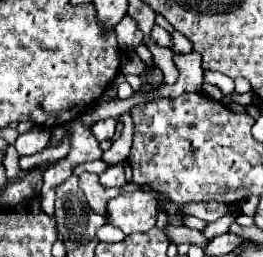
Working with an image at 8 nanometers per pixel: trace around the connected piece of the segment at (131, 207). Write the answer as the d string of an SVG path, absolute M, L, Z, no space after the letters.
M126 193L108 203L108 223L120 227L126 235L134 231L148 231L156 225L158 209L160 203L152 193Z

